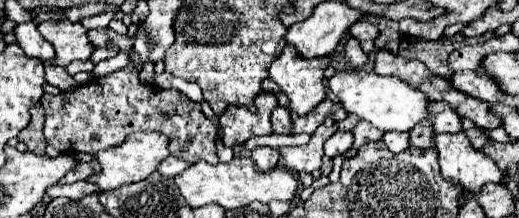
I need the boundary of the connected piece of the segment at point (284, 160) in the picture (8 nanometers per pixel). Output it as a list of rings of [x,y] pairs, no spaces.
[[[320,125],[316,129],[316,133],[312,135],[312,139],[308,141],[308,145],[304,145],[304,147],[278,147],[278,153],[280,153],[278,165],[288,171],[296,171],[296,173],[302,173],[302,171],[312,173],[312,171],[320,169],[322,155],[324,155],[322,145],[334,133],[336,133],[336,125],[332,125],[332,127]]]

